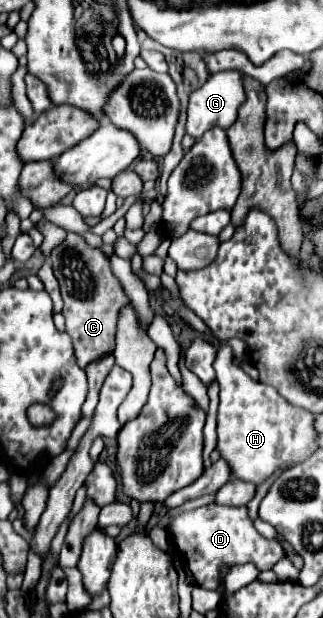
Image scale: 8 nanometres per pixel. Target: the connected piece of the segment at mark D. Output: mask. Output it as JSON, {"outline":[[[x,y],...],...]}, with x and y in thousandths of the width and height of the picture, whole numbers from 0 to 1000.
{"outline":[[[650,814],[638,820],[557,830],[520,850],[520,856],[551,856],[545,882],[570,895],[582,921],[607,937],[607,947],[638,953],[675,950],[687,914],[737,914],[780,908],[799,921],[842,921],[842,914],[885,898],[861,875],[830,875],[786,856],[780,843],[768,840],[762,820],[687,820]]]}

